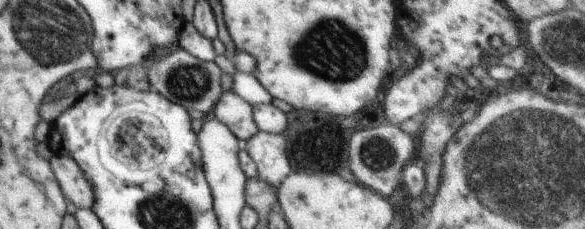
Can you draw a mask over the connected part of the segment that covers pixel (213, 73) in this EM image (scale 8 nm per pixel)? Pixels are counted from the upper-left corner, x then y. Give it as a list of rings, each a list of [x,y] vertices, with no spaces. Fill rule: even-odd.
[[[179,47],[175,51],[165,53],[155,52],[148,60],[150,89],[159,92],[173,103],[183,106],[188,110],[198,110],[204,115],[210,112],[219,98],[222,91],[223,71],[214,61],[203,61]]]

